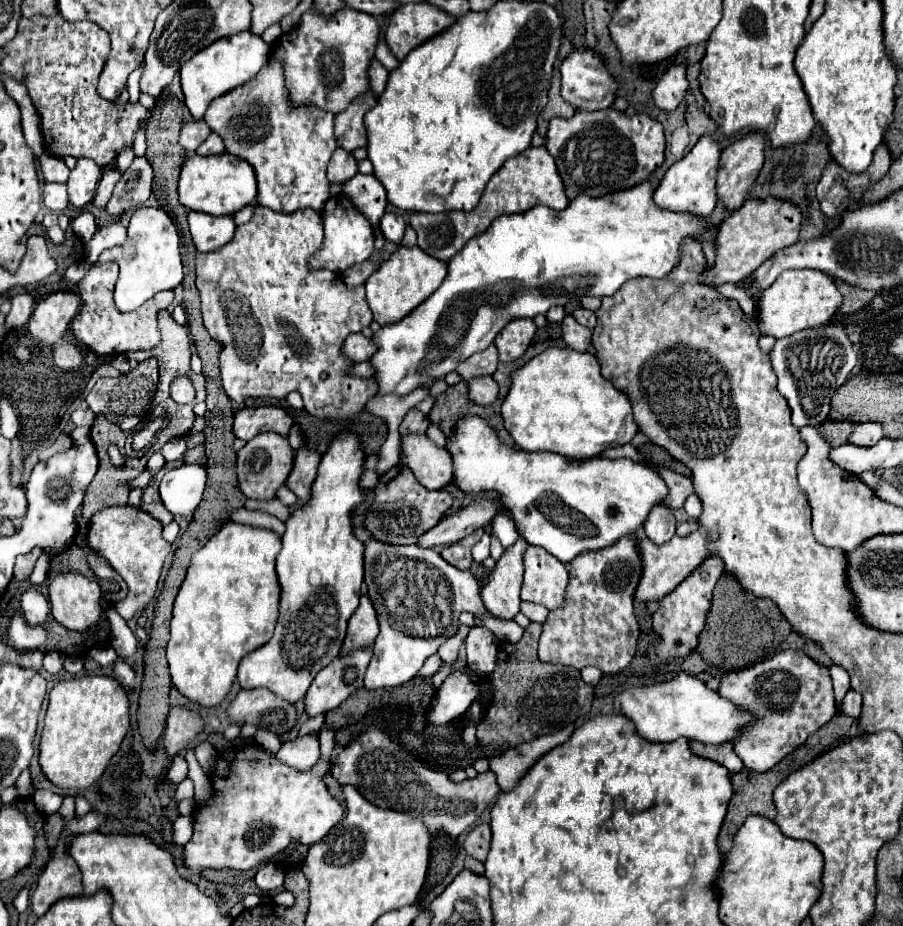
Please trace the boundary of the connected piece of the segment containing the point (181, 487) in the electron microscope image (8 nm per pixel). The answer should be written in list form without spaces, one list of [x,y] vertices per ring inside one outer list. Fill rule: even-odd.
[[[184,463],[166,471],[160,481],[160,497],[172,515],[190,515],[202,501],[206,485],[206,469],[202,465]]]

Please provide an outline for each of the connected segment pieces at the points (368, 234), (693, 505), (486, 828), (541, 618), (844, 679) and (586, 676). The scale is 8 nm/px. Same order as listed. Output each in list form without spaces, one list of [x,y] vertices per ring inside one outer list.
[[[346,197],[333,198],[326,203],[326,208],[322,212],[322,223],[324,228],[324,241],[322,241],[322,249],[318,249],[314,253],[314,257],[308,259],[308,267],[310,269],[328,269],[334,273],[344,273],[348,267],[366,261],[372,251],[374,251],[374,233],[372,227],[368,225],[368,221],[364,221],[364,217],[360,217],[360,213],[356,213],[356,209],[352,209],[352,203]]]
[[[692,493],[692,495],[686,499],[684,509],[686,509],[686,513],[688,513],[692,519],[698,519],[700,513],[702,513],[702,503],[700,503],[700,499]]]
[[[480,823],[476,825],[468,835],[466,835],[466,841],[464,841],[464,849],[470,857],[478,859],[478,861],[486,861],[486,855],[490,851],[491,843],[491,828],[489,824]]]
[[[522,603],[520,611],[526,617],[530,617],[532,621],[536,621],[536,623],[544,623],[546,617],[548,617],[548,613],[550,613],[548,609],[544,609],[544,605],[534,605],[534,603]]]
[[[840,665],[830,667],[830,675],[832,675],[834,687],[836,687],[836,701],[842,703],[844,693],[848,693],[848,689],[850,689],[850,675],[844,669],[840,669]]]
[[[584,667],[582,669],[582,679],[588,683],[588,685],[598,685],[598,681],[602,679],[602,671],[598,667]]]

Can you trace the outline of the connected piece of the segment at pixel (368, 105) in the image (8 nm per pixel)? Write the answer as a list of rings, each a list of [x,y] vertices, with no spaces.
[[[364,93],[348,105],[348,109],[340,111],[334,121],[334,133],[338,147],[346,151],[354,151],[358,147],[366,147],[366,129],[364,129],[364,115],[376,105],[378,97],[374,93]]]

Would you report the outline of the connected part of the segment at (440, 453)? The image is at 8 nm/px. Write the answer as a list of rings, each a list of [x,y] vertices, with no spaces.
[[[410,433],[402,437],[400,459],[402,465],[406,465],[426,489],[444,489],[452,483],[450,453],[434,445],[422,433]]]

